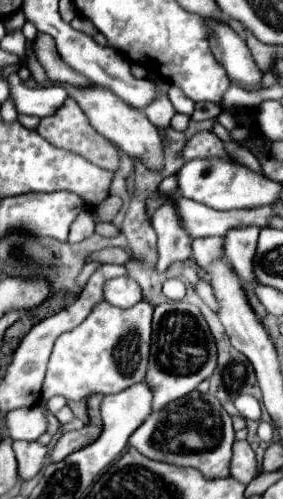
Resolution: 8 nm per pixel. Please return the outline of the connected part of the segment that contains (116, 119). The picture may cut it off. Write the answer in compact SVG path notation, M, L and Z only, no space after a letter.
M33 77L23 81L23 84L30 88L36 87L49 87L49 86L61 86L67 90L67 94L83 108L83 112L87 114L89 122L93 124L93 128L105 136L107 140L111 140L117 148L121 148L125 154L129 154L131 158L139 158L143 160L151 170L159 170L163 168L163 144L161 144L161 138L159 138L159 132L157 128L149 122L149 118L129 106L125 100L121 100L115 92L111 92L109 88L101 88L101 86L87 86L87 88L81 88L81 86L71 86L67 82L53 82L47 81L44 84L37 83Z

